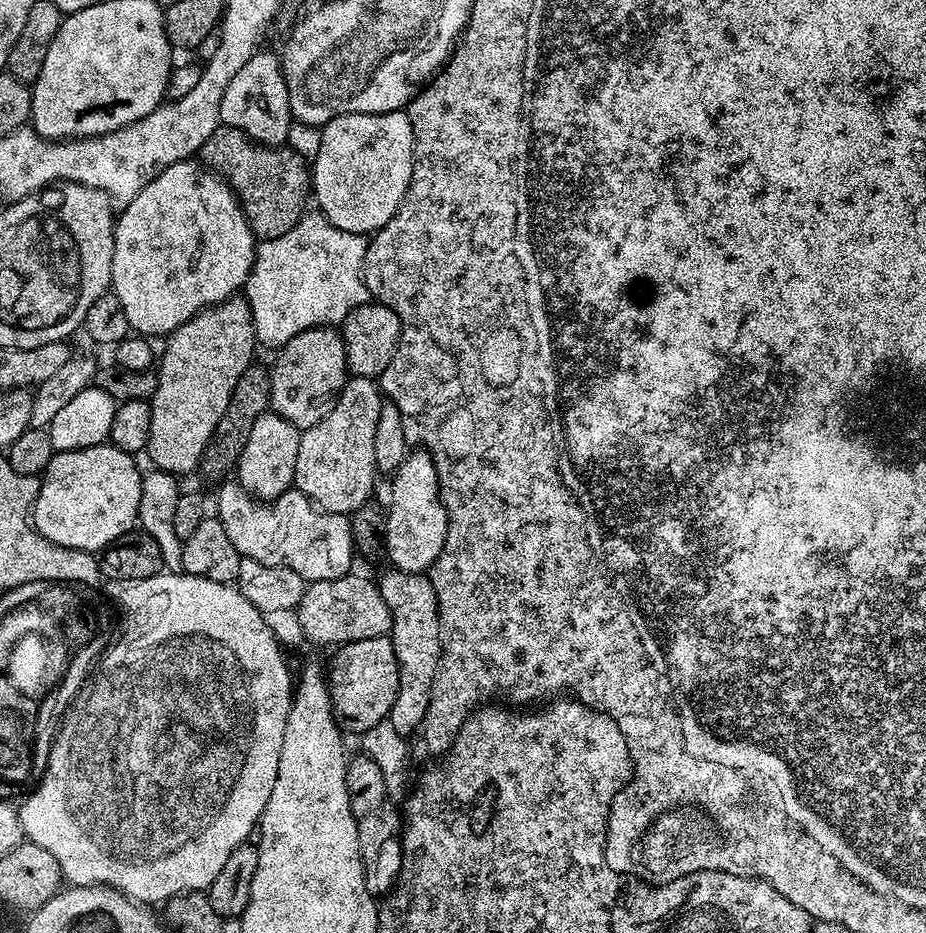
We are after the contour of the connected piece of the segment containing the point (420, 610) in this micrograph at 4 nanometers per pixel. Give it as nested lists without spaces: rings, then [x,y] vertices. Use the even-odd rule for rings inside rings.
[[[389,571],[389,576],[379,577],[378,583],[383,598],[392,610],[392,644],[400,662],[400,689],[398,698],[387,720],[402,737],[411,737],[411,732],[421,731],[426,710],[430,706],[436,677],[440,675],[440,657],[444,655],[444,637],[440,627],[440,607],[436,591],[427,575],[414,572]]]

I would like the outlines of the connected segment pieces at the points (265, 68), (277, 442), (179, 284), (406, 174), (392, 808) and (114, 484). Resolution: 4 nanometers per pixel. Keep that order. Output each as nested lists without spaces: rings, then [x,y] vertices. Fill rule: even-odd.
[[[257,51],[246,66],[230,78],[230,86],[226,86],[226,94],[222,98],[220,118],[227,127],[241,128],[262,144],[280,146],[287,141],[288,128],[294,123],[292,97],[288,94],[288,79],[284,76],[281,57],[264,51]]]
[[[271,410],[263,412],[258,422],[254,422],[254,430],[250,432],[250,438],[246,438],[238,465],[238,482],[249,496],[260,502],[271,502],[293,487],[300,434],[301,429]]]
[[[199,159],[179,160],[162,170],[130,203],[123,205],[121,212],[115,221],[111,291],[122,302],[128,323],[137,333],[148,338],[167,337],[203,308],[233,299],[239,293],[236,291],[249,283],[257,237],[231,184]]]
[[[407,111],[348,112],[321,127],[319,150],[312,162],[313,195],[321,214],[333,226],[362,235],[374,234],[399,210],[413,178],[416,136]]]
[[[357,754],[349,759],[346,782],[358,826],[358,842],[366,890],[370,890],[370,894],[374,897],[383,898],[395,884],[397,887],[404,870],[402,812],[399,807],[396,809],[397,801],[388,795],[382,770],[378,770],[378,766],[369,756]]]
[[[111,442],[69,452],[57,452],[48,469],[42,474],[36,506],[30,512],[34,527],[58,546],[77,548],[93,554],[115,544],[121,536],[129,535],[140,519],[143,492],[144,477],[142,469],[136,465],[136,460],[137,457],[133,453],[117,448]]]

